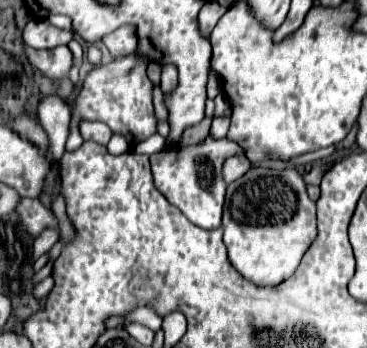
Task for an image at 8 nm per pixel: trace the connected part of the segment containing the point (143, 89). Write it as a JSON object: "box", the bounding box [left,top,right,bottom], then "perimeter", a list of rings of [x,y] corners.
{"box":[67,55,157,153],"perimeter":[[[127,55],[123,59],[111,61],[109,65],[99,65],[87,75],[83,89],[77,95],[75,107],[73,107],[71,135],[67,141],[69,153],[73,151],[73,143],[75,143],[75,147],[81,145],[81,135],[77,129],[79,119],[101,121],[101,123],[109,125],[109,129],[113,133],[123,135],[131,147],[135,147],[137,143],[141,143],[157,133],[157,117],[155,117],[155,109],[153,109],[153,83],[149,81],[145,67],[147,67],[145,61],[135,59],[135,55]]]}

